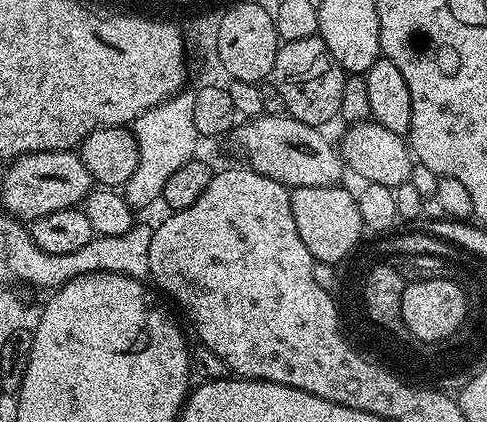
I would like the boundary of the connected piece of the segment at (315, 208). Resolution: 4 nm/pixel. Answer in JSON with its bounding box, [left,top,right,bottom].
[290,186,360,263]

